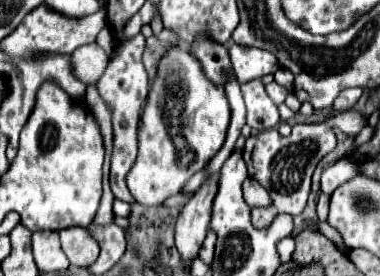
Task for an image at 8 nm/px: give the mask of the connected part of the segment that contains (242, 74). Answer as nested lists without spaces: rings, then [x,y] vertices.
[[[229,42],[229,58],[239,84],[263,78],[265,74],[275,74],[279,68],[277,58],[269,50],[249,48],[235,42]]]

